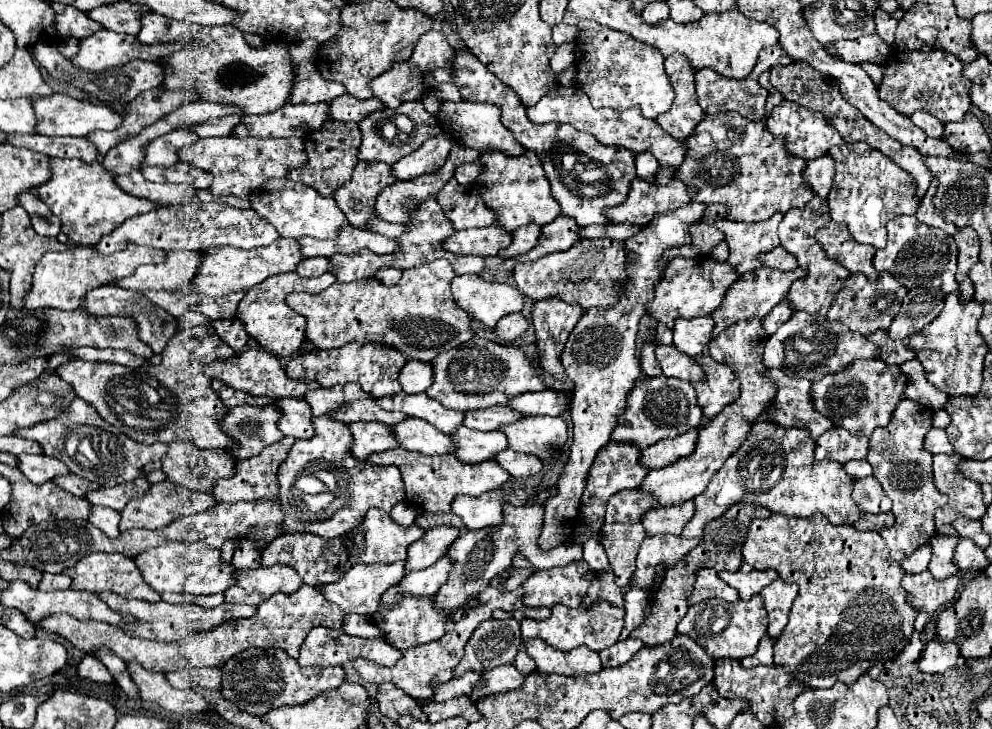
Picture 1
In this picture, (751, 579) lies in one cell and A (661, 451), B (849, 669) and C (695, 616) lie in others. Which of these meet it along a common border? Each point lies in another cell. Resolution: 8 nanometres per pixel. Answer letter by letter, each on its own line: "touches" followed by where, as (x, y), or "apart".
A: apart
B: touches (763, 569)
C: touches (750, 598)

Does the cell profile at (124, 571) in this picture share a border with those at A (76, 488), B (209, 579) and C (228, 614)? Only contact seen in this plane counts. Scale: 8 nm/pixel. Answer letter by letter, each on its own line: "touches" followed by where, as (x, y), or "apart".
A: apart
B: touches (144, 578)
C: touches (129, 597)

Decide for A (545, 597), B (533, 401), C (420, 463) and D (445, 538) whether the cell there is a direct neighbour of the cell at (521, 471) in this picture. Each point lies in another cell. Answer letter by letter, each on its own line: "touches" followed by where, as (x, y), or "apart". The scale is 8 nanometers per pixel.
A: apart
B: apart
C: touches (503, 467)
D: apart

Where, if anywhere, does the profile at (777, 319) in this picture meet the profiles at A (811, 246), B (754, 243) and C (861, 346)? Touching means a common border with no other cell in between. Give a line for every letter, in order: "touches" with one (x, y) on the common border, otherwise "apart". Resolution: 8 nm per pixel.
A: touches (791, 303)
B: apart
C: touches (784, 322)

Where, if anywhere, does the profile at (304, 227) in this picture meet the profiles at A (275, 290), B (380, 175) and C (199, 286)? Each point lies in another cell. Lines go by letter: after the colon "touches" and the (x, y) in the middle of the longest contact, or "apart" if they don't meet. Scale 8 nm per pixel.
A: apart
B: touches (341, 210)
C: touches (288, 237)

